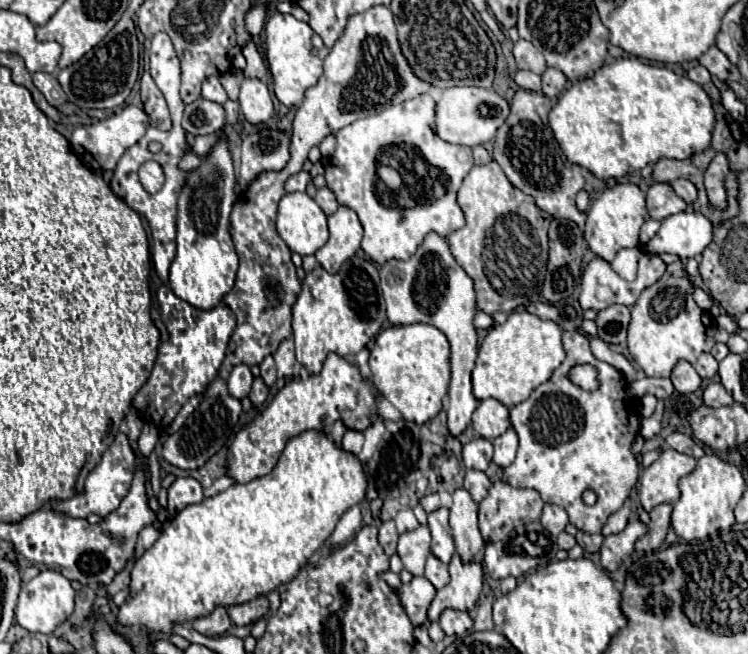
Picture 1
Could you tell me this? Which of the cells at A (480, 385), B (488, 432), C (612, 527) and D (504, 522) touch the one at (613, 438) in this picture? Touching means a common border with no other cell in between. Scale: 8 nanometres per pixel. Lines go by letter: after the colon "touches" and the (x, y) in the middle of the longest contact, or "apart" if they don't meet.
A: touches (549, 377)
B: touches (510, 418)
C: touches (614, 512)
D: touches (523, 487)

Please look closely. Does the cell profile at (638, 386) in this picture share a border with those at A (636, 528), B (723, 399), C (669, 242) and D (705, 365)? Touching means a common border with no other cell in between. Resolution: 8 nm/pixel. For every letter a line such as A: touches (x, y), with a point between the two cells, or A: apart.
A: apart
B: apart
C: apart
D: apart

